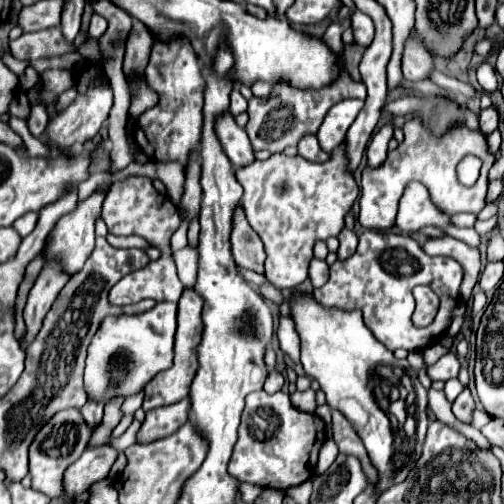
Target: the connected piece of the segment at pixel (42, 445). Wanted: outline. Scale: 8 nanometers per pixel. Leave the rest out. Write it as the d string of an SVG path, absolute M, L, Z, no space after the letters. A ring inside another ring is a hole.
M63 410L63 412L55 414L55 418L51 418L51 422L47 422L43 426L43 430L39 430L39 434L35 436L35 442L31 444L31 450L29 450L29 474L33 478L33 488L47 494L49 498L59 496L61 494L61 476L63 476L65 468L83 454L83 450L89 442L89 436L91 436L91 430L83 422L79 410Z

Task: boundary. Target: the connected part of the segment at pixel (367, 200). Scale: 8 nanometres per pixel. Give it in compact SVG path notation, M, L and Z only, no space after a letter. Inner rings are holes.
M415 116L405 122L403 126L405 140L397 146L397 150L387 154L387 160L377 166L365 166L363 180L361 180L361 196L359 196L359 224L363 228L371 230L391 230L395 226L399 200L407 188L409 182L417 180L421 182L431 198L435 200L435 206L439 206L445 214L457 214L457 212L481 212L485 206L485 194L487 194L487 172L493 166L493 156L487 152L487 140L481 132L467 128L467 124L451 126L451 130L443 132L441 136L435 136L429 126L423 122L423 118ZM473 154L483 160L481 176L477 184L463 186L457 178L457 164L467 156Z

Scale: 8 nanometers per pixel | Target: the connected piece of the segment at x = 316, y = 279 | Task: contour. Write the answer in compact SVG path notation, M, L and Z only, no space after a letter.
M313 258L311 266L309 266L309 278L313 282L313 288L323 286L323 282L327 282L327 278L329 278L329 266L327 266L327 262L319 260L319 258Z

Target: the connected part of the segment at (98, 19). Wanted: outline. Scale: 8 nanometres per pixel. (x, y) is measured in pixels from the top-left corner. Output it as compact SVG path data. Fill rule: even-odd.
M93 14L91 16L91 24L89 24L89 36L91 38L101 38L107 30L107 20L99 14Z

